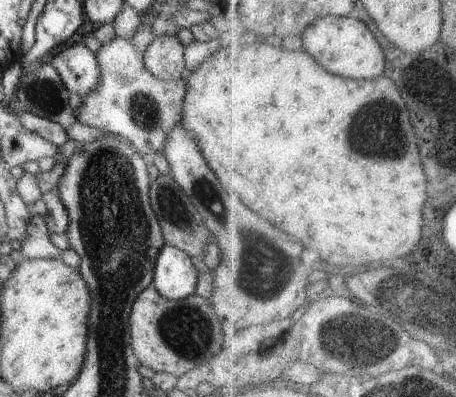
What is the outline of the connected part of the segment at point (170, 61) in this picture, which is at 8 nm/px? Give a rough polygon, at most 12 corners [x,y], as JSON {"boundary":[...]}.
{"boundary":[[156,35],[145,69],[163,81],[185,79],[185,48],[177,35]]}

